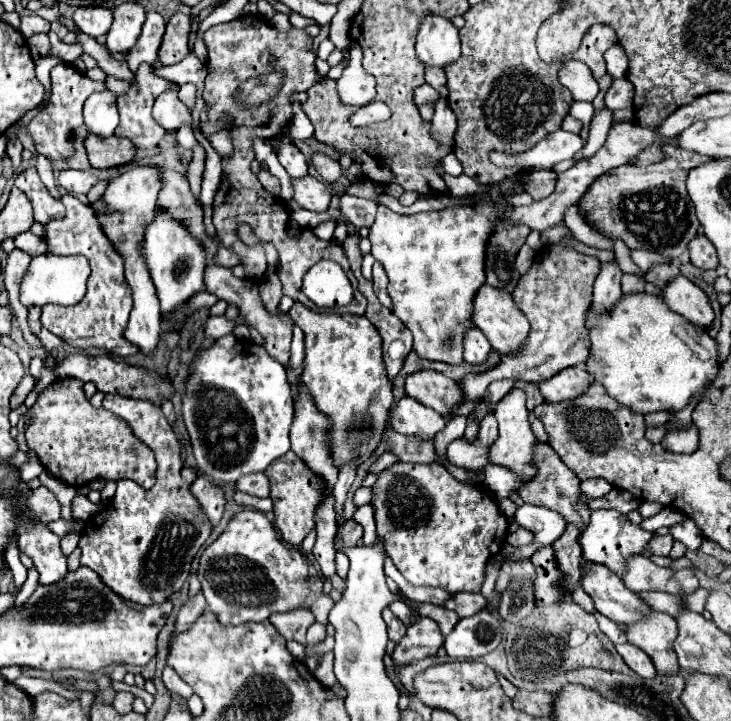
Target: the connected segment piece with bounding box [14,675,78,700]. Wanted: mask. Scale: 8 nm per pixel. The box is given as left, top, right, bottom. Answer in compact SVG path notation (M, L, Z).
M21 675L14 681L14 684L31 697L35 697L44 691L56 692L64 696L64 698L68 698L68 700L72 700L72 698L76 698L76 695L78 695L76 691L66 690L62 685L53 680L32 678L26 675Z

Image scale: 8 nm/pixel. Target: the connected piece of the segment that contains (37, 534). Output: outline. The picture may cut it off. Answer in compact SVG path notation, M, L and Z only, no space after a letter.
M20 516L20 552L34 560L40 572L40 584L54 584L66 578L68 568L60 540L42 524L32 524L26 516Z

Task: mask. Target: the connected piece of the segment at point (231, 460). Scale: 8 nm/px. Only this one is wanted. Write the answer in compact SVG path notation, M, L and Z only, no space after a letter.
M228 334L204 352L198 352L190 364L190 376L186 380L186 396L182 402L184 422L192 440L198 472L220 484L232 484L240 476L264 472L276 458L290 450L290 424L294 418L290 386L286 382L284 366L274 360L264 346L248 340L238 340Z

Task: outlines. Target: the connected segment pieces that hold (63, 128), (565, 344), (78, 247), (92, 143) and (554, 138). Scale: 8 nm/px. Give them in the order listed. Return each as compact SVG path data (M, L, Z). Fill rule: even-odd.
M58 64L56 68L52 68L50 78L52 78L52 98L50 98L48 106L44 110L40 110L26 128L36 142L38 154L42 154L50 160L60 160L60 158L68 158L74 154L70 136L78 126L82 126L82 106L92 92L104 90L104 82L90 80L86 74L76 70L72 64Z
M544 246L538 252L540 254L534 258L532 268L520 278L516 292L512 294L516 306L532 324L530 336L516 356L504 356L496 368L484 374L468 374L460 382L464 388L464 402L474 398L500 402L500 398L506 396L518 380L538 384L556 376L564 368L578 366L588 360L590 344L586 312L592 302L592 284L600 272L600 262L598 258L586 256L570 246Z
M66 194L62 198L66 206L66 216L62 220L52 220L46 224L46 242L50 254L82 254L88 258L92 274L88 278L88 292L82 302L74 306L60 306L60 304L46 304L42 308L42 326L50 330L54 336L62 338L66 344L74 348L104 348L114 356L132 356L140 352L136 344L124 338L124 330L128 326L128 316L132 310L132 292L128 282L124 280L124 260L112 248L110 240L104 236L94 208L90 204L80 202L78 198Z
M88 132L84 146L94 168L114 168L136 162L136 146L128 138L100 138Z
M558 130L558 132L552 132L540 144L536 144L536 148L532 148L528 152L514 154L514 156L492 152L490 160L496 166L520 164L528 170L542 170L542 168L552 168L554 164L558 164L562 160L570 160L578 150L584 148L584 144L586 144L586 140L580 134Z

